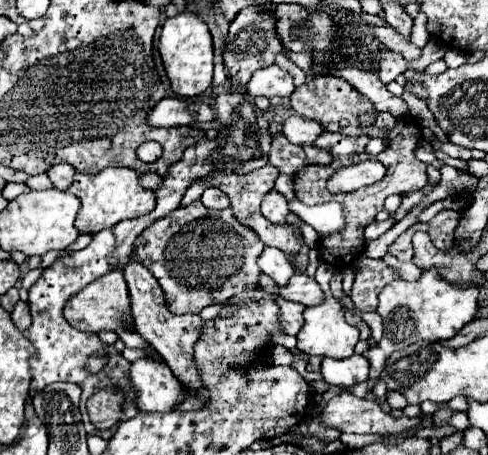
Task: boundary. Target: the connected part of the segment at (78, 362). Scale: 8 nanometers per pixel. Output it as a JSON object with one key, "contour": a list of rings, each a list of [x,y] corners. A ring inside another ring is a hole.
{"contour":[[[111,229],[99,231],[97,235],[93,235],[93,241],[81,249],[81,251],[73,251],[71,255],[55,261],[51,267],[47,267],[43,271],[43,275],[37,279],[37,283],[29,289],[29,307],[31,307],[31,315],[33,315],[33,323],[27,329],[27,337],[33,341],[33,345],[37,347],[37,359],[31,361],[31,395],[35,395],[37,391],[41,391],[43,387],[47,387],[49,383],[55,381],[69,381],[81,387],[81,415],[83,415],[83,423],[87,433],[97,431],[99,437],[103,439],[111,439],[115,429],[107,429],[107,431],[99,431],[87,415],[87,401],[91,399],[91,395],[95,395],[97,391],[109,387],[109,385],[127,385],[127,369],[129,369],[129,361],[117,353],[113,347],[107,347],[101,343],[101,339],[95,333],[83,333],[75,327],[69,325],[69,321],[63,317],[63,309],[65,303],[77,295],[81,289],[85,289],[89,283],[93,283],[95,279],[103,277],[105,273],[113,271],[115,267],[111,267],[109,263],[109,255],[113,253],[115,247],[115,235]],[[95,353],[107,353],[109,355],[109,363],[105,363],[105,369],[101,369],[99,373],[91,373],[87,369],[89,357]]]}

